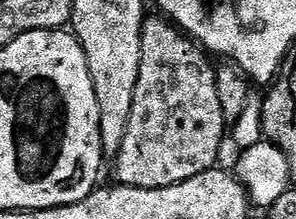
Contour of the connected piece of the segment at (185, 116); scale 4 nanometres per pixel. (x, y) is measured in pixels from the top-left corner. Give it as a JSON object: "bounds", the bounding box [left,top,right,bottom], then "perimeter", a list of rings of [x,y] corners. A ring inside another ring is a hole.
{"bounds":[114,18,226,188],"perimeter":[[[148,18],[144,21],[134,106],[130,106],[130,122],[126,122],[126,134],[122,138],[120,151],[114,156],[116,176],[120,179],[117,181],[131,188],[174,186],[174,182],[186,182],[186,178],[194,178],[194,174],[217,167],[220,143],[224,138],[226,140],[226,123],[216,85],[217,69],[208,65],[209,57],[175,24],[164,18],[159,19]]]}

